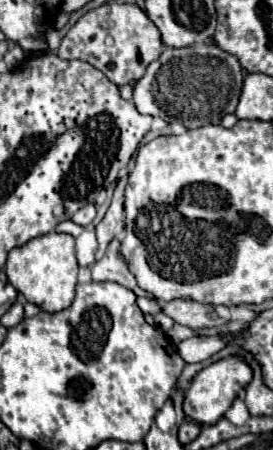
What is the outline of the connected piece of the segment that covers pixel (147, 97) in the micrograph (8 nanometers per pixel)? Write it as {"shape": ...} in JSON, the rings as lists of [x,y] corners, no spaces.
{"shape":[[[193,44],[187,48],[167,48],[147,66],[147,72],[133,88],[133,102],[141,114],[181,122],[185,128],[221,124],[225,114],[233,114],[243,88],[243,66],[217,44]]]}

